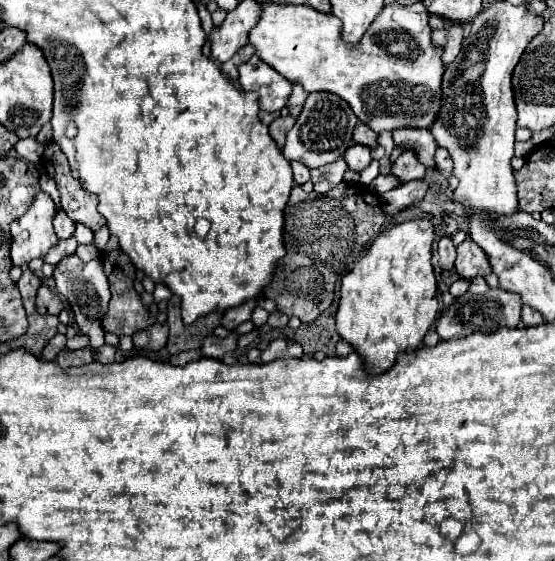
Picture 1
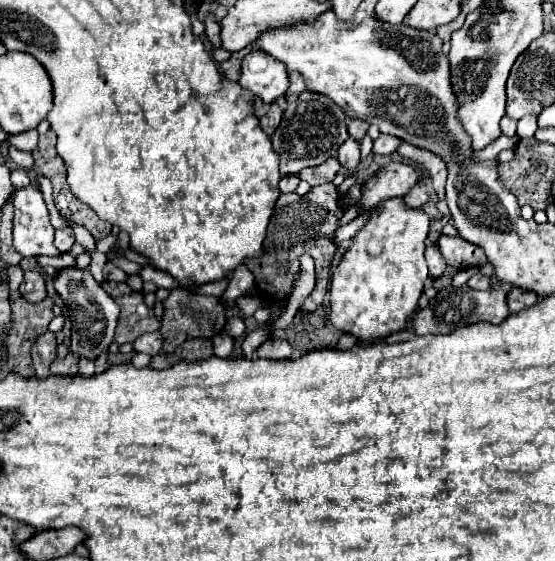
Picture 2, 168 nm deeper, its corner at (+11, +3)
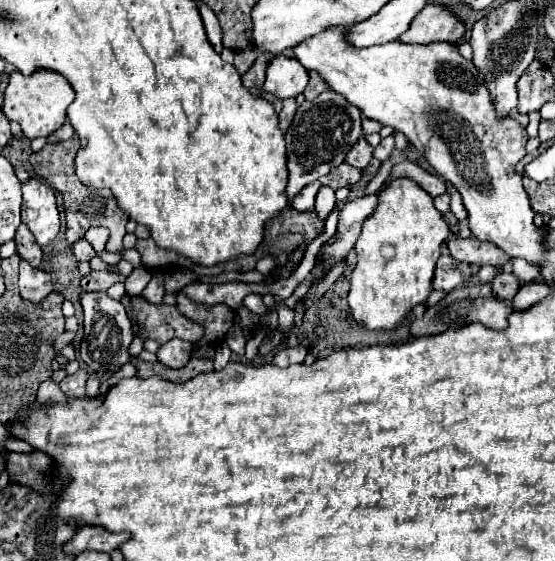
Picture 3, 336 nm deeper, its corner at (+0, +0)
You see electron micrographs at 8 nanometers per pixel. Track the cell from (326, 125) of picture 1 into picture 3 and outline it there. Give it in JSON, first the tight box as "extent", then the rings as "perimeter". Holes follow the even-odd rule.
{"extent":[285,89,361,199],"perimeter":[[[327,89],[323,95],[315,97],[313,101],[305,101],[285,135],[287,143],[287,157],[289,157],[289,183],[287,183],[287,197],[291,199],[297,195],[307,183],[327,175],[333,167],[341,165],[361,137],[361,111],[349,105],[343,97],[335,91]]]}

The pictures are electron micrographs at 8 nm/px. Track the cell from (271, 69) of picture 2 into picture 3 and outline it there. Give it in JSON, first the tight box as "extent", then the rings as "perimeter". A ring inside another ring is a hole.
{"extent":[251,55,309,101],"perimeter":[[[277,55],[267,65],[267,77],[263,89],[251,89],[251,93],[253,95],[271,93],[283,101],[303,93],[307,81],[309,81],[307,69],[303,69],[303,65],[299,65],[297,59]]]}

